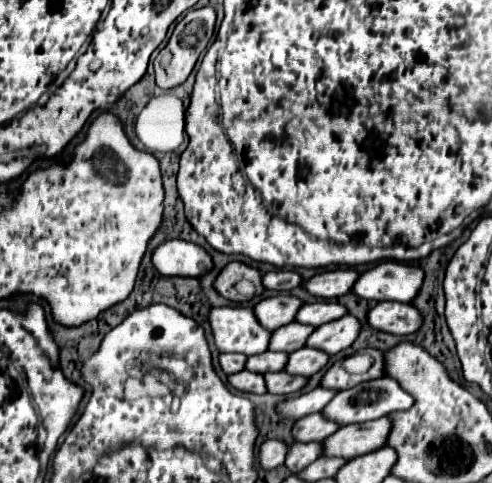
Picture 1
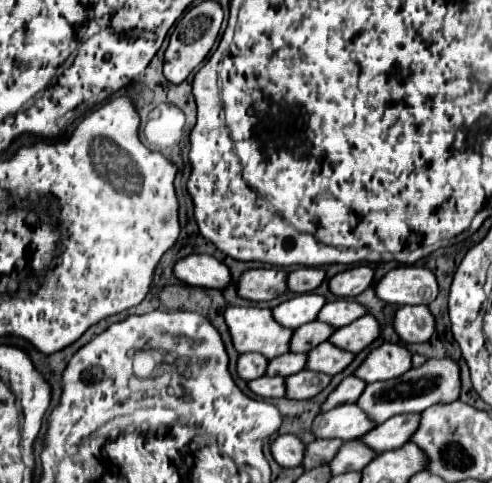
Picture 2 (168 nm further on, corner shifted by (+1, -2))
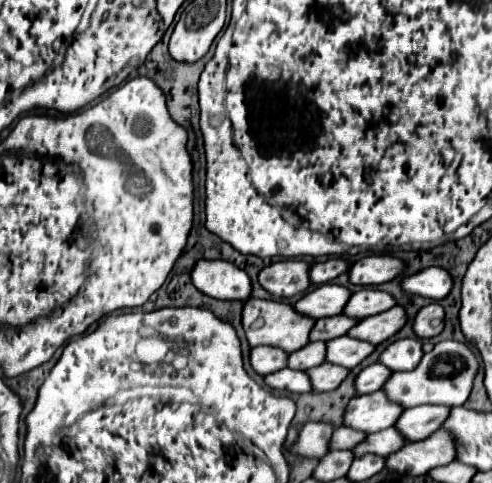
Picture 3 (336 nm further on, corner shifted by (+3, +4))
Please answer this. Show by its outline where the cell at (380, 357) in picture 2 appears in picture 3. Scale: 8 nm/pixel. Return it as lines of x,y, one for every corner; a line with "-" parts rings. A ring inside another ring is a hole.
407,338
407,340
395,340
393,344
389,344
379,356
379,362
391,368
393,372
401,372
401,370
413,370
419,364
421,356
423,356
421,342

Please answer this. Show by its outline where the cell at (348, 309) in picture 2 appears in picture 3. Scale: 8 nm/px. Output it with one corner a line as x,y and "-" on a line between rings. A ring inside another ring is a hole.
359,290
347,300
343,314
355,320
361,320
365,316
373,316
383,310
389,310
391,306
395,306
395,300
391,298
391,294
381,290

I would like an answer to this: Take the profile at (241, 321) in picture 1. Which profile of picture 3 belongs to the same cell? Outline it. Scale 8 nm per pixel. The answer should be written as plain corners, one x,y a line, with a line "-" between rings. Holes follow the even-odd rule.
251,298
243,304
241,324
247,336
249,346
275,346
283,348
285,352
295,352
295,348
303,348
309,342
309,330
313,328
315,320
309,316
301,316
293,310
293,306
275,300
257,300

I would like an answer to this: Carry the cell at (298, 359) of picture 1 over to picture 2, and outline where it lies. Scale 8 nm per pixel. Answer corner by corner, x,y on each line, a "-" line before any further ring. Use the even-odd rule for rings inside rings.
323,342
321,346
315,346
309,352
307,368
323,372
323,374
329,374
329,376
335,376
335,374
343,372
353,360
355,360
353,352
341,350
341,348
333,346
331,342

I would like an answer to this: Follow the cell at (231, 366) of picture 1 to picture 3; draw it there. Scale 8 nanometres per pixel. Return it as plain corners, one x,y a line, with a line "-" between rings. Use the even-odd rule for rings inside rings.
255,346
251,348
249,362
257,374
265,376
287,366
287,352
273,346

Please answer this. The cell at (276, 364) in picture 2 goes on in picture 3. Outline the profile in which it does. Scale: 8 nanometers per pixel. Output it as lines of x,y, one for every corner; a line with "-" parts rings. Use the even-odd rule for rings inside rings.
309,342
305,348
299,348
287,356
287,368
307,370
323,364
325,360
325,342

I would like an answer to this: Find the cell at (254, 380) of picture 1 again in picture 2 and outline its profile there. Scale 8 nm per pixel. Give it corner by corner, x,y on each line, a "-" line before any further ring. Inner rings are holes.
261,376
249,382
249,388
261,398
283,398
287,392
283,376

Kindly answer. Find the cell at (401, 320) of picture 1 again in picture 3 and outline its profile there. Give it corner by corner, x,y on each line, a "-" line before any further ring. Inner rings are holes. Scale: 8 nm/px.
437,302
423,306
413,318
415,336
421,338
421,340
437,336
443,330
443,318
445,318
445,312

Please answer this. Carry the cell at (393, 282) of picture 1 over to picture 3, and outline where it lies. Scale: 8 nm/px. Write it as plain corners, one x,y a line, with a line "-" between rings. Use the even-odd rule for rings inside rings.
429,266
429,268
423,268
415,274
403,276
401,288
407,294
417,294
417,296
425,296
431,300
441,300
451,290
451,276
443,268

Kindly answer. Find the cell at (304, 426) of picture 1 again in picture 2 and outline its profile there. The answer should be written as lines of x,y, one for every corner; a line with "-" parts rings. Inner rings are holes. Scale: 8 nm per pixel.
357,404
337,406
329,412
323,412
315,418
313,430
317,438
341,438
341,440
357,440
371,432
377,426

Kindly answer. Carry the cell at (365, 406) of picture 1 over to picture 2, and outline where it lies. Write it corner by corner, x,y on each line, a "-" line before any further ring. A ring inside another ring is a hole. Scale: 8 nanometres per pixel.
429,358
425,364
421,364
419,368
411,368
401,378
367,384
365,392
357,400
357,406
361,406
369,414
369,418
381,424
397,414
423,412
435,404
451,404
459,398
459,394
461,394
459,364
453,358

